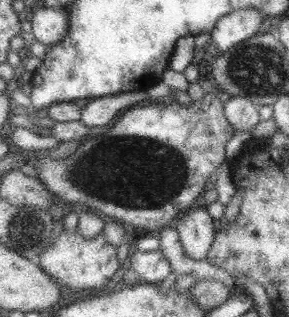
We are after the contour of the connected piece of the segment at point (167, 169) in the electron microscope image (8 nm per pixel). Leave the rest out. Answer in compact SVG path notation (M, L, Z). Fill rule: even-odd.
M204 94L199 101L191 101L191 104L188 106L180 106L174 99L170 101L157 101L155 105L138 108L131 107L129 110L123 112L113 126L109 126L103 134L97 134L93 138L81 139L75 151L65 156L65 158L50 158L48 153L50 149L40 150L34 159L34 163L30 164L26 169L34 174L51 194L63 199L72 207L83 209L84 204L84 209L99 210L105 216L110 216L113 221L123 222L123 224L129 224L129 226L135 226L135 228L145 228L144 230L147 232L148 230L157 230L157 228L161 230L168 225L171 226L176 218L195 204L195 198L203 193L203 186L205 186L209 174L225 165L227 159L225 158L225 149L223 148L225 148L225 143L233 136L234 132L235 130L224 117L224 104L213 94Z

